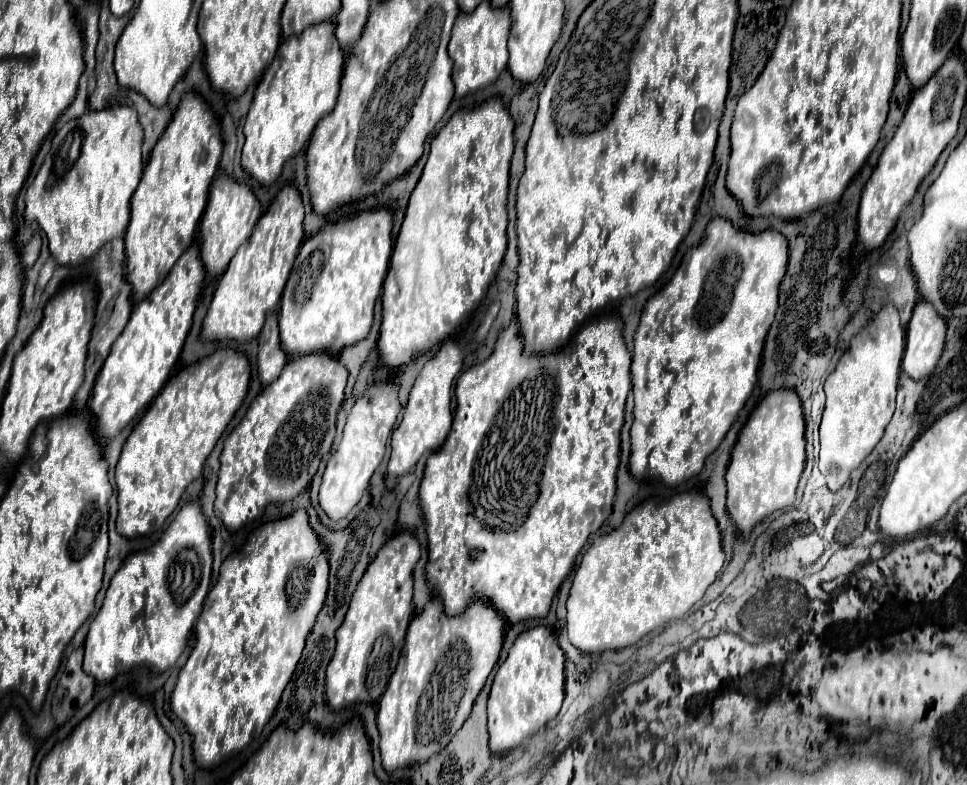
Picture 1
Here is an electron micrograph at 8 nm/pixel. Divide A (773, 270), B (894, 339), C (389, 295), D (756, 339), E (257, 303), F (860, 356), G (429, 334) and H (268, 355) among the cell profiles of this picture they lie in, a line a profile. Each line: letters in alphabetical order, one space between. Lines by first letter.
A D
B F
C G
E
H

